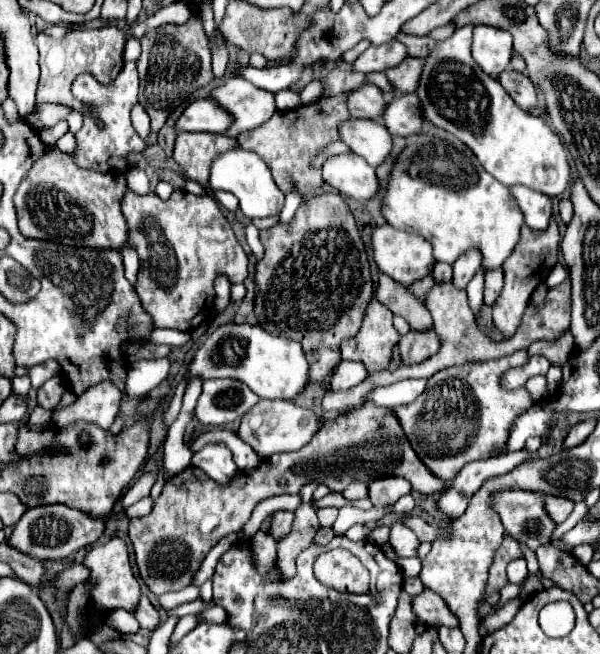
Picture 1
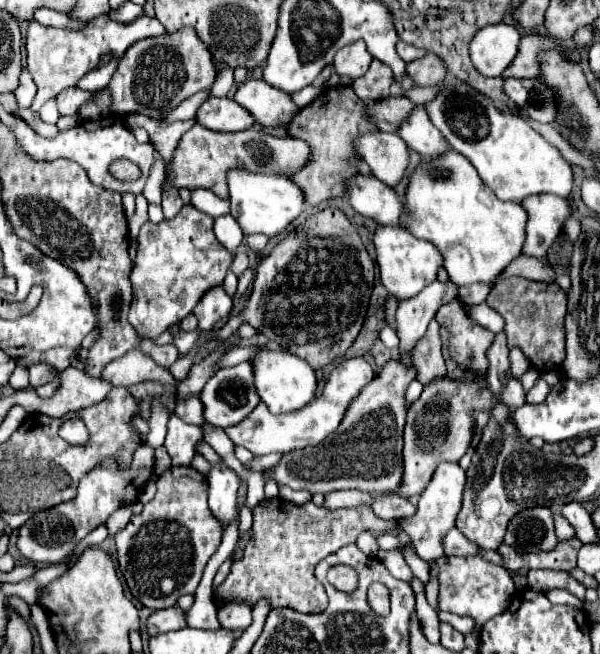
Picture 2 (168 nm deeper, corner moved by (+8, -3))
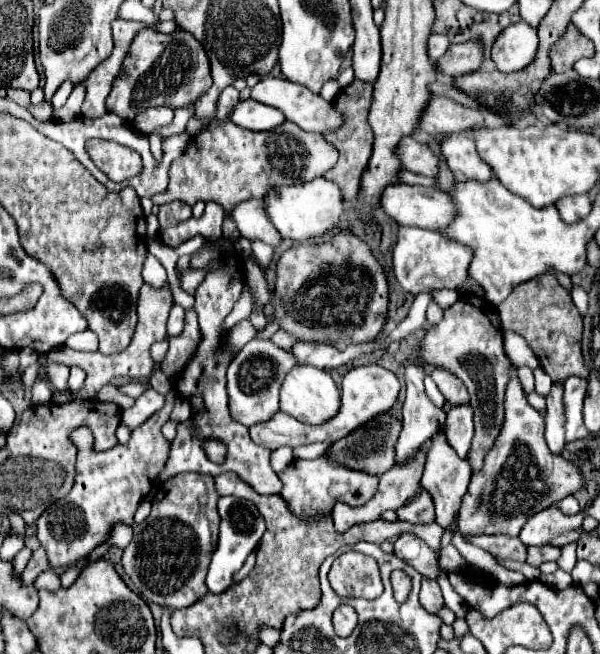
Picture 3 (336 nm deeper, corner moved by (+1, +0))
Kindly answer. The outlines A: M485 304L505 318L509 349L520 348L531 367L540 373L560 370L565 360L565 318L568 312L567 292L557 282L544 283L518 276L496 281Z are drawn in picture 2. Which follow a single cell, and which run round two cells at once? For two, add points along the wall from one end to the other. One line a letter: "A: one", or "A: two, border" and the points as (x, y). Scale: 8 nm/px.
A: one

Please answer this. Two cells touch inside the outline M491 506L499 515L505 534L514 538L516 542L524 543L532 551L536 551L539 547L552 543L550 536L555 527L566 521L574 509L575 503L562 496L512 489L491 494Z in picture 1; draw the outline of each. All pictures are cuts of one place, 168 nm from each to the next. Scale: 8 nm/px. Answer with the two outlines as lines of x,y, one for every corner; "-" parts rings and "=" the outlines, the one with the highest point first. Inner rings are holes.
520,489
496,491
491,494
491,506
499,515
505,534
514,538
516,542
524,543
532,551
536,551
547,543
552,543
550,536
557,525
550,520
547,511
544,510
543,497
539,495
539,492
=
539,492
539,495
543,497
544,510
547,511
548,517
555,525
566,521
575,507
575,503
571,499
542,492

